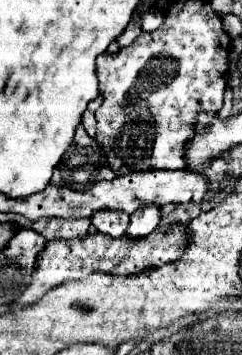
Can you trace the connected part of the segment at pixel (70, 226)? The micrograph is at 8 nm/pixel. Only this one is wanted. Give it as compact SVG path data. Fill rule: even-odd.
M37 220L29 224L31 230L39 232L41 236L47 236L47 240L71 240L85 236L89 230L89 220Z

